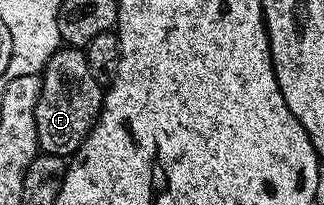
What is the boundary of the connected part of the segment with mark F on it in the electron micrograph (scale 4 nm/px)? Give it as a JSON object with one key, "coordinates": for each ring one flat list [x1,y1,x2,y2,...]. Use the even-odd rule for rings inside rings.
{"coordinates":[[60,47,41,74,41,99,37,99,37,139,42,152,70,158,81,147,103,110,104,86,93,79,86,52,79,47]]}

